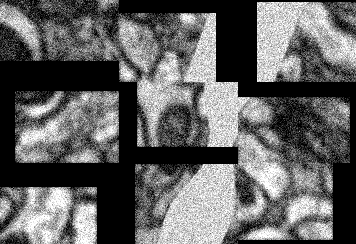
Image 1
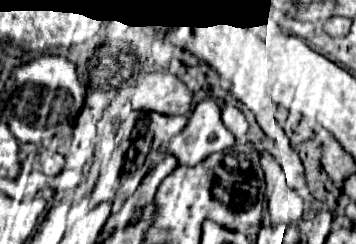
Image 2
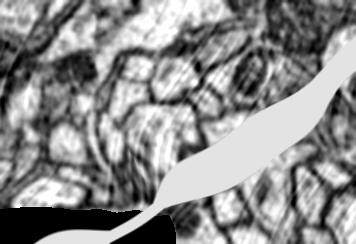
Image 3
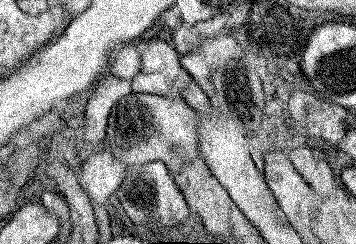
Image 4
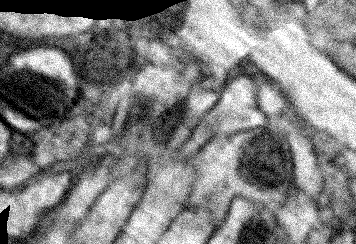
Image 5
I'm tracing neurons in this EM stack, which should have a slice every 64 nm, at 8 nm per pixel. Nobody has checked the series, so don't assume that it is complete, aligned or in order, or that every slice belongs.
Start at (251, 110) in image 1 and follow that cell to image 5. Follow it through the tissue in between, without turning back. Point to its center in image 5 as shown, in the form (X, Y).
(309, 179)

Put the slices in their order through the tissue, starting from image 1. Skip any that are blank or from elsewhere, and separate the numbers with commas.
1, 3, 4, 5, 2

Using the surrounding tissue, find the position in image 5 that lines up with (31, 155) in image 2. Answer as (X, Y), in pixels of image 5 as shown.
(24, 144)

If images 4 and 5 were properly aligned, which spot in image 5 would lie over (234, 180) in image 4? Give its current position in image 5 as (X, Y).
(163, 212)

